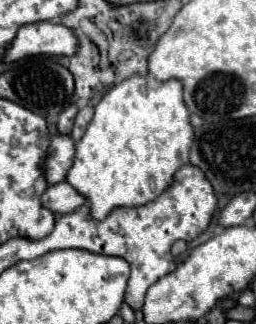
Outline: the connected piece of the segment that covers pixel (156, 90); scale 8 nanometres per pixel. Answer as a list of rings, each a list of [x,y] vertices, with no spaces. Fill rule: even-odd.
[[[132,75],[122,83],[110,87],[94,109],[94,117],[86,127],[84,137],[76,143],[76,159],[66,175],[66,181],[90,199],[90,213],[94,219],[104,219],[114,207],[136,207],[154,201],[168,185],[180,165],[188,163],[190,145],[194,141],[194,127],[182,97],[182,83],[170,79],[164,83],[150,83],[148,77]]]

